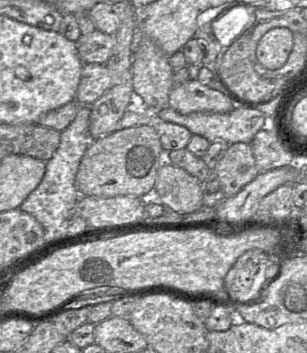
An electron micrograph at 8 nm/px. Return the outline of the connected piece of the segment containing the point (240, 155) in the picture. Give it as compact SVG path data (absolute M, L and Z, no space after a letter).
M231 144L212 170L218 177L220 189L226 197L236 195L260 173L251 144Z

